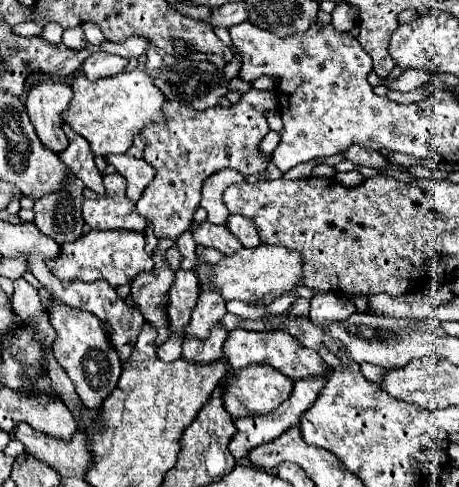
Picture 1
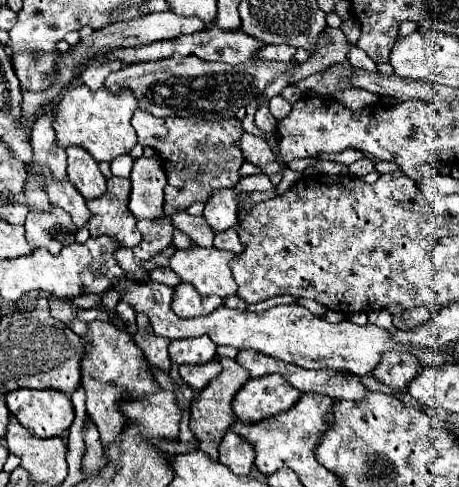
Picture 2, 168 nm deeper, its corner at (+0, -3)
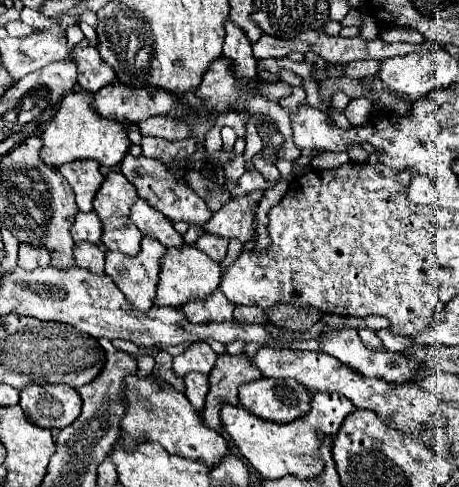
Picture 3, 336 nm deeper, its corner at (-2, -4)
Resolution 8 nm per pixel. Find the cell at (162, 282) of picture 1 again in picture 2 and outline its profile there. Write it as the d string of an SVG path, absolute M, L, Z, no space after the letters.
M136 312L136 324L138 324L138 334L134 336L134 342L142 350L144 358L162 370L170 370L170 358L168 358L170 342L152 332L152 324L148 324L144 312Z

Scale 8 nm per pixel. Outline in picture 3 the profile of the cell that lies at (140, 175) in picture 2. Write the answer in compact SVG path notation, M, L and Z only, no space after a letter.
M138 199L132 207L130 213L132 223L142 231L142 235L154 237L156 241L160 241L164 247L176 247L182 249L184 239L182 235L178 235L178 231L172 227L172 221L162 217L162 213L158 213L156 209L152 209L144 199Z

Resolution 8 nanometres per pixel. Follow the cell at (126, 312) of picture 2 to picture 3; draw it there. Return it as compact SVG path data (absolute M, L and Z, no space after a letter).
M131 354L138 361L137 375L139 377L146 377L153 371L155 361L152 356Z

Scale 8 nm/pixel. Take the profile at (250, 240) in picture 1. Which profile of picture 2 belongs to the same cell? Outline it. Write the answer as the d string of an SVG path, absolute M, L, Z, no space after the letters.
M228 228L228 230L220 232L220 234L216 234L216 238L214 238L214 248L220 248L220 250L230 250L230 252L240 254L240 252L244 250L244 244L240 242L236 228Z

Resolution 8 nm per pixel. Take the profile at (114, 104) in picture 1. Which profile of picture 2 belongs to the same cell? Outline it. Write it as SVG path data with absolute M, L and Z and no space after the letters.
M86 84L68 88L62 100L58 102L58 112L54 120L56 142L62 148L74 144L82 146L98 162L112 162L116 156L128 154L138 144L136 132L130 126L130 118L136 108L138 108L136 98L128 90L120 90L118 94L112 94L108 88L102 86L100 90L92 92Z

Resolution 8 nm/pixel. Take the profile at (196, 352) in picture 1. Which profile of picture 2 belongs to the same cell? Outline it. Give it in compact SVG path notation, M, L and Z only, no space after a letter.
M212 358L208 364L200 364L200 366L190 366L190 364L182 364L180 366L180 376L182 380L194 388L196 392L200 392L212 378L216 378L220 374L220 364L218 358Z

